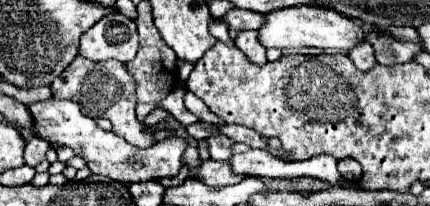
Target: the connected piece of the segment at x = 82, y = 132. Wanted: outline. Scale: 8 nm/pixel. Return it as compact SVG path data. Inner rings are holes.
M47 99L27 105L31 117L33 117L33 133L39 139L45 139L51 145L71 147L75 155L79 155L91 173L111 177L113 181L121 183L137 183L137 181L155 181L163 177L177 177L181 169L181 155L187 147L187 143L179 137L167 137L153 147L137 149L129 145L125 139L117 137L111 131L101 131L93 119L85 117L77 103L73 101L61 101L61 99Z

